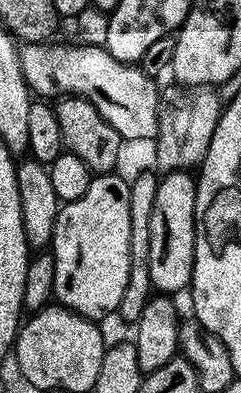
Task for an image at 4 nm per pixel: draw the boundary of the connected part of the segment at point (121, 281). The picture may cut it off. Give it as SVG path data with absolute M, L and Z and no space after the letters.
M97 174L90 179L87 191L83 198L62 203L58 210L57 221L55 222L51 251L53 250L53 292L56 303L62 308L70 308L72 312L78 312L80 316L86 316L94 322L104 321L104 316L113 316L117 311L119 302L123 298L123 290L127 290L127 274L129 273L129 243L131 242L131 190L130 183L116 174Z

